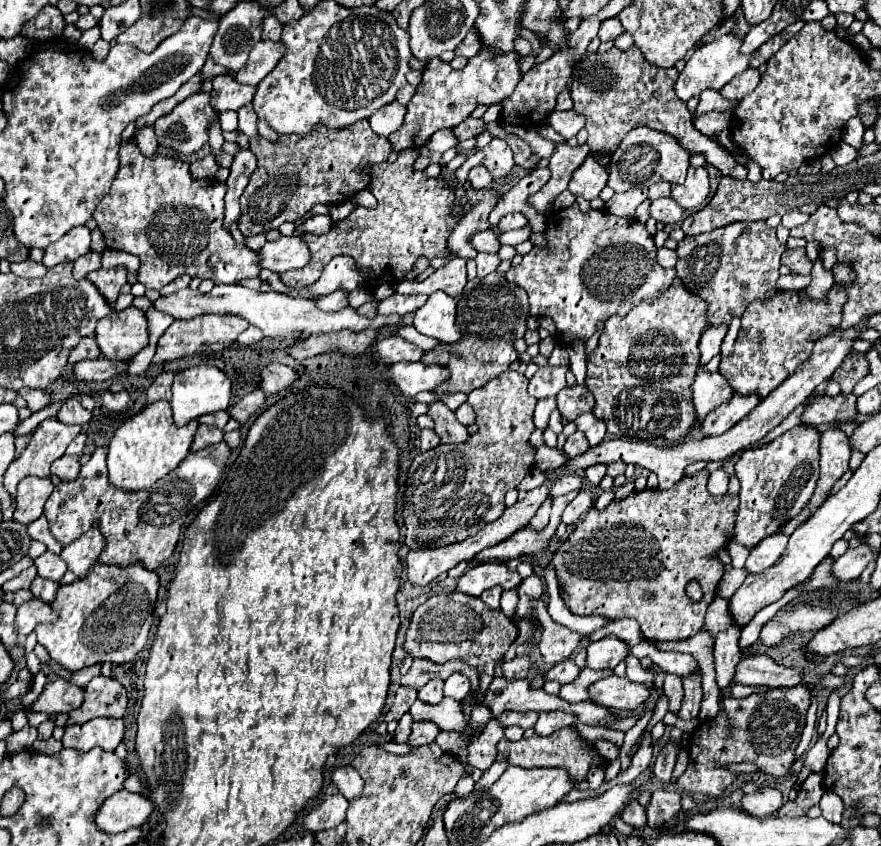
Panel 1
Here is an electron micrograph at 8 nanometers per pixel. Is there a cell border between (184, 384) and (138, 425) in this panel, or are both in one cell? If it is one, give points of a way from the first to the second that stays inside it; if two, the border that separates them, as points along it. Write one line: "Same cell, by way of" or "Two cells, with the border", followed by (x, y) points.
Two cells, with the border (170, 402), (174, 414), (174, 421), (178, 427), (188, 426), (189, 422), (198, 419)

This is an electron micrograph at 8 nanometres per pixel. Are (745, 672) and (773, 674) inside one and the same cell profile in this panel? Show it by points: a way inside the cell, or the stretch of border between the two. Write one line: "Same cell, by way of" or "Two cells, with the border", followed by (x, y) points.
Same cell, by way of (772, 675)

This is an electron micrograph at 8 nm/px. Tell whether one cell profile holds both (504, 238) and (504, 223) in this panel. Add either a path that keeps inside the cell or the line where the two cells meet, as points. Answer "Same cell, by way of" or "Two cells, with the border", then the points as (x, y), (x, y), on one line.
Two cells, with the border (503, 233), (525, 228), (525, 226), (527, 226), (528, 223)

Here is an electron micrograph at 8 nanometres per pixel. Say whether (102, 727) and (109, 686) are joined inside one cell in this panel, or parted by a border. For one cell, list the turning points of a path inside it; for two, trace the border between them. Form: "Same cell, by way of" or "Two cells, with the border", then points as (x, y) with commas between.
Two cells, with the border (67, 725), (84, 724), (85, 722), (90, 722), (91, 720), (102, 717), (123, 719)

